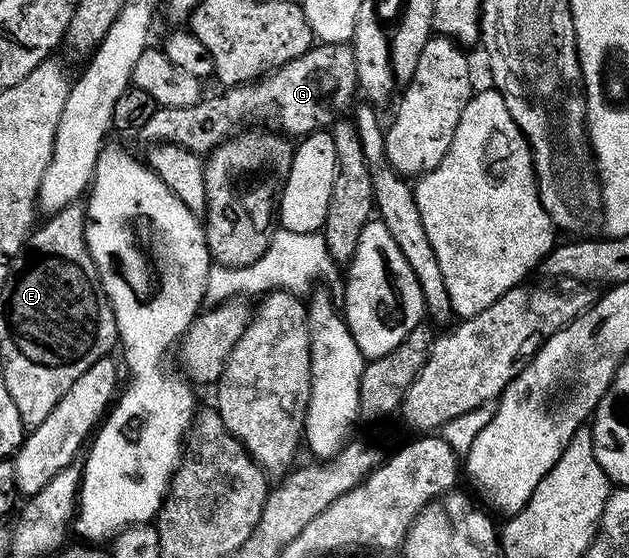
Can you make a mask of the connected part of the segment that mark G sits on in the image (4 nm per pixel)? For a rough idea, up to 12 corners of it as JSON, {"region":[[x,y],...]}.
{"region":[[349,44],[253,83],[155,108],[140,131],[206,155],[256,113],[301,139],[359,92]]}

